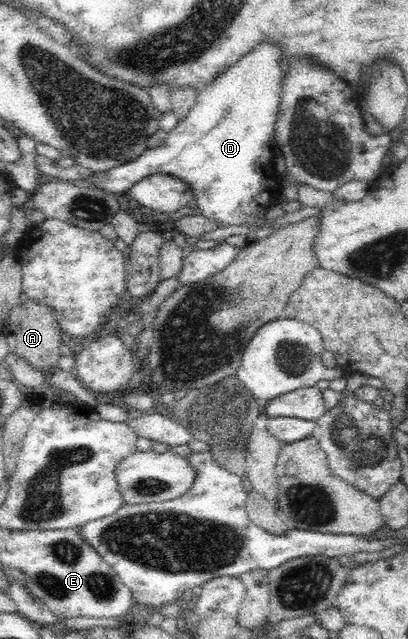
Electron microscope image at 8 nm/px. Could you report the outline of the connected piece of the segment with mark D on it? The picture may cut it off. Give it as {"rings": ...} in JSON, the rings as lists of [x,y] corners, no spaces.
{"rings":[[[264,41],[251,53],[242,57],[226,71],[222,71],[214,81],[199,90],[197,102],[176,127],[167,133],[165,142],[156,148],[148,148],[134,161],[118,165],[105,172],[97,172],[86,178],[94,188],[102,189],[106,193],[127,192],[136,181],[148,175],[169,175],[177,177],[186,183],[194,194],[193,204],[197,205],[199,213],[217,221],[221,225],[260,225],[266,218],[252,218],[255,214],[265,214],[273,207],[275,198],[280,194],[281,176],[274,168],[274,159],[278,155],[278,144],[275,130],[279,115],[282,95],[282,51],[276,45]]]}

